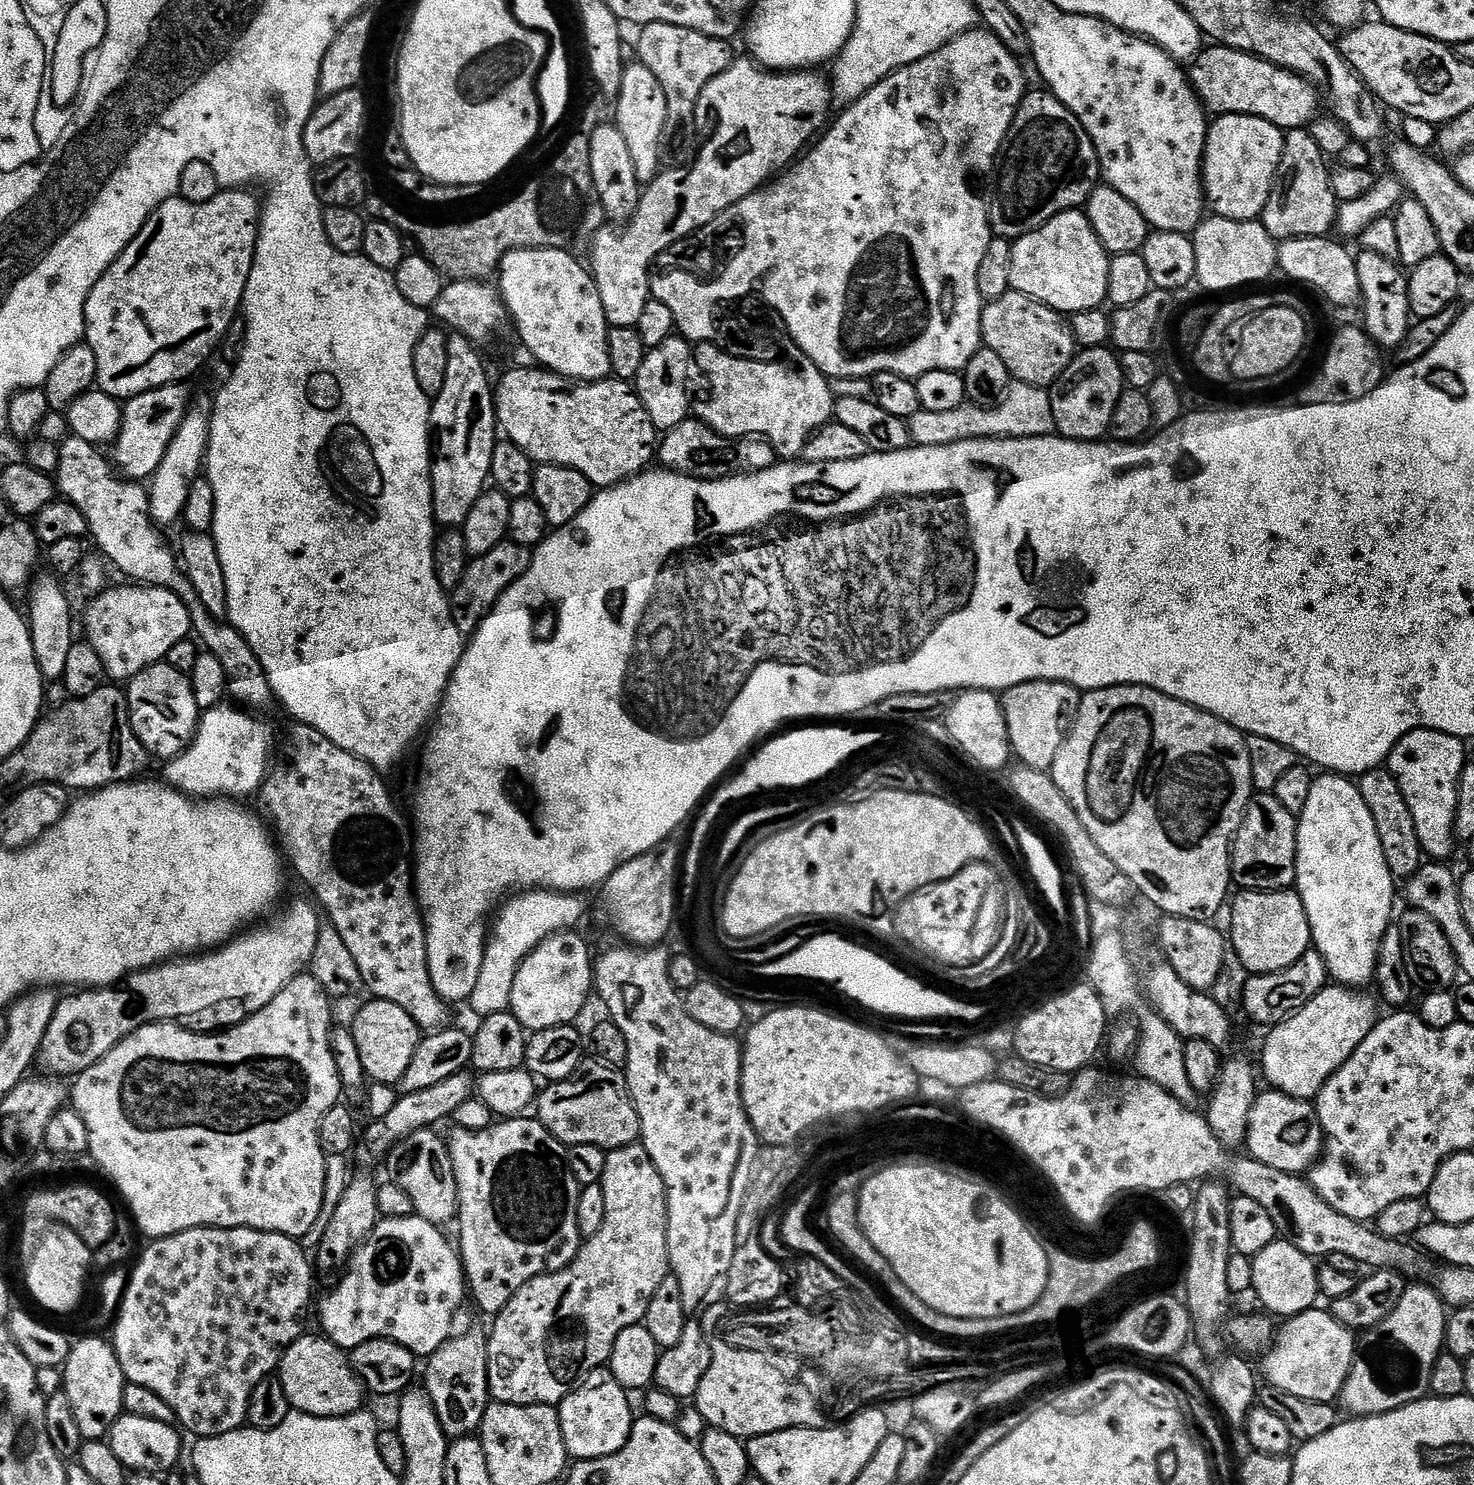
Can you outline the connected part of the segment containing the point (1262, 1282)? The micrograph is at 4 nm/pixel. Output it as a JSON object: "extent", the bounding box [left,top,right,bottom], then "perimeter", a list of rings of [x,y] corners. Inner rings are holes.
{"extent":[1252,1238,1321,1318],"perimeter":[[[1277,1238],[1273,1244],[1266,1246],[1258,1255],[1252,1257],[1252,1269],[1254,1270],[1254,1296],[1257,1296],[1265,1304],[1267,1311],[1273,1317],[1291,1318],[1302,1314],[1306,1310],[1317,1307],[1321,1299],[1320,1287],[1316,1269],[1317,1261],[1307,1256],[1298,1246],[1289,1244],[1283,1238]]]}

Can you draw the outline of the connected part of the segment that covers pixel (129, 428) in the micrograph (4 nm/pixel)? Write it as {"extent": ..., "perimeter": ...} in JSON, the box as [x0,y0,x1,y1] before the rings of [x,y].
{"extent":[111,383,190,482],"perimeter":[[[183,383],[167,384],[133,396],[123,405],[120,432],[114,441],[111,463],[115,471],[129,482],[144,482],[153,476],[190,407]]]}

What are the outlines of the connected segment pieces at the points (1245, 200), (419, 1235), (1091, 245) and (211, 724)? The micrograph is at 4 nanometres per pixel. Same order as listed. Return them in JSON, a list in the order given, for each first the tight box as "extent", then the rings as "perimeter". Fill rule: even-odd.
[{"extent":[1202,115,1285,220],"perimeter":[[[1217,115],[1208,129],[1208,139],[1204,141],[1204,162],[1202,165],[1202,187],[1207,207],[1222,218],[1231,220],[1255,220],[1263,217],[1264,207],[1272,193],[1276,171],[1282,158],[1285,133],[1269,120],[1257,116]]]},{"extent":[320,1214,466,1358],"perimeter":[[[415,1214],[406,1218],[381,1219],[378,1224],[378,1237],[380,1236],[380,1280],[376,1276],[359,1276],[356,1272],[350,1273],[320,1304],[320,1324],[324,1327],[323,1335],[345,1350],[357,1348],[362,1346],[362,1342],[370,1342],[371,1340],[393,1340],[394,1343],[409,1348],[418,1358],[433,1356],[453,1335],[454,1327],[452,1328],[452,1323],[456,1320],[456,1311],[459,1310],[464,1296],[466,1300],[466,1275],[460,1253],[454,1247],[453,1241],[451,1244],[440,1232],[443,1231],[437,1225],[426,1222],[421,1216]]]},{"extent":[1011,210,1110,314],"perimeter":[[[1080,210],[1063,212],[1013,243],[1011,291],[1026,294],[1061,314],[1099,308],[1108,299],[1109,259],[1110,253],[1094,234],[1087,215]]]},{"extent":[163,702,272,798],"perimeter":[[[228,702],[207,709],[201,715],[191,744],[180,755],[167,761],[168,769],[165,770],[163,779],[177,792],[189,798],[228,798],[224,796],[259,793],[270,772],[268,755],[272,752],[272,732],[248,712],[251,711]]]}]

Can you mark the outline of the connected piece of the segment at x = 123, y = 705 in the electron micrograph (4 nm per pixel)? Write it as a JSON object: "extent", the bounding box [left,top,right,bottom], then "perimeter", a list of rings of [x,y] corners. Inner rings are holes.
{"extent":[10,686,150,790],"perimeter":[[[111,686],[94,690],[94,694],[72,698],[52,717],[41,719],[36,728],[26,738],[17,755],[11,757],[10,764],[20,768],[20,788],[29,788],[35,784],[60,784],[63,788],[75,790],[95,790],[106,788],[109,784],[131,782],[141,775],[140,772],[150,761],[150,754],[134,734],[132,723],[128,721],[128,698]]]}

